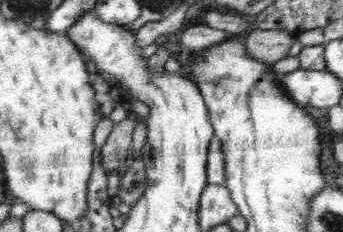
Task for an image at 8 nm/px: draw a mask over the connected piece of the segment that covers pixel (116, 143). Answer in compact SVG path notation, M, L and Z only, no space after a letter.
M127 119L114 124L108 139L101 147L101 163L109 174L115 173L118 165L130 158L134 127L136 122Z

